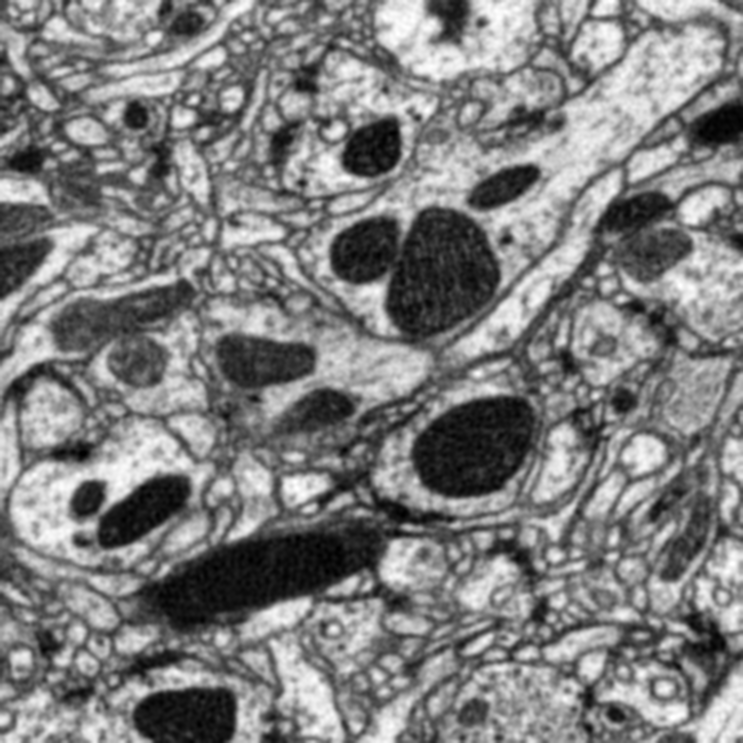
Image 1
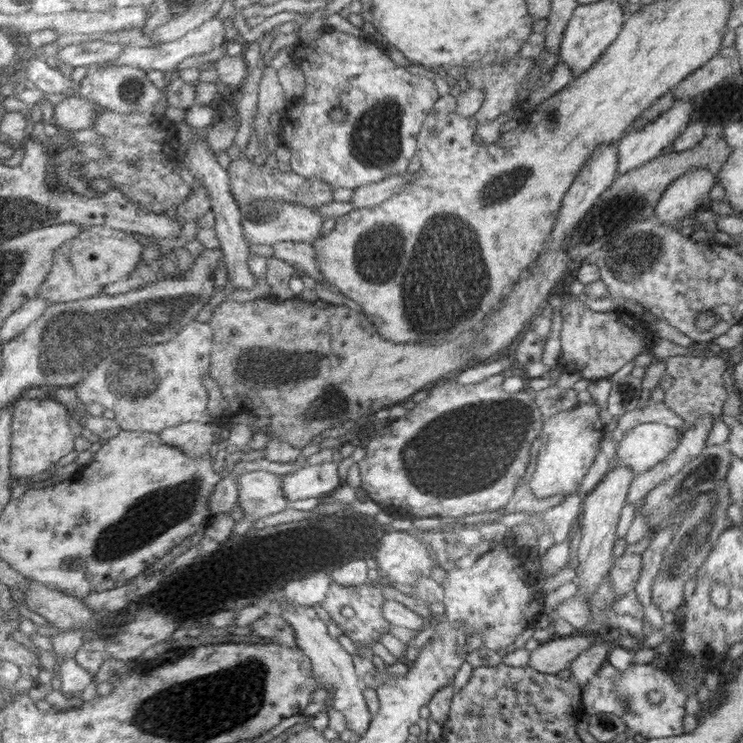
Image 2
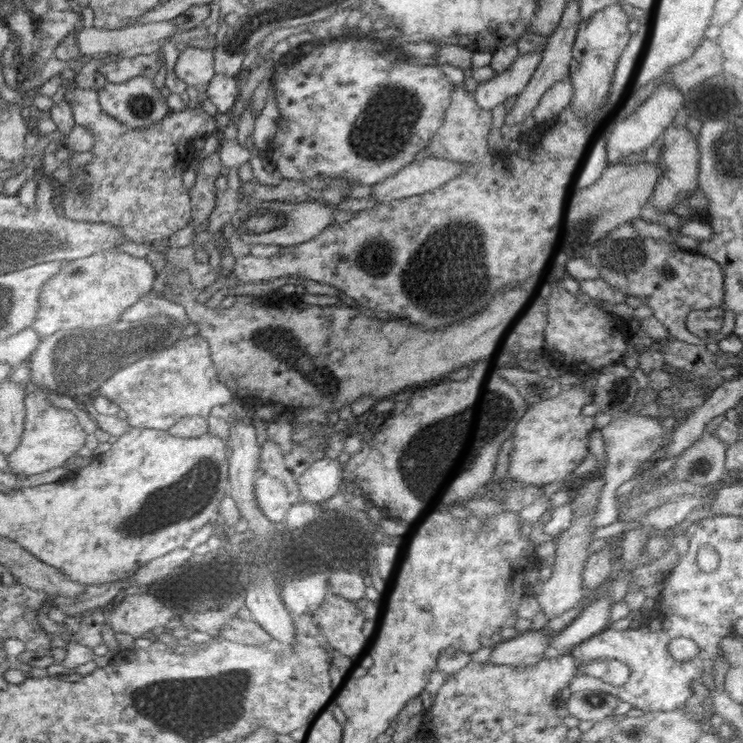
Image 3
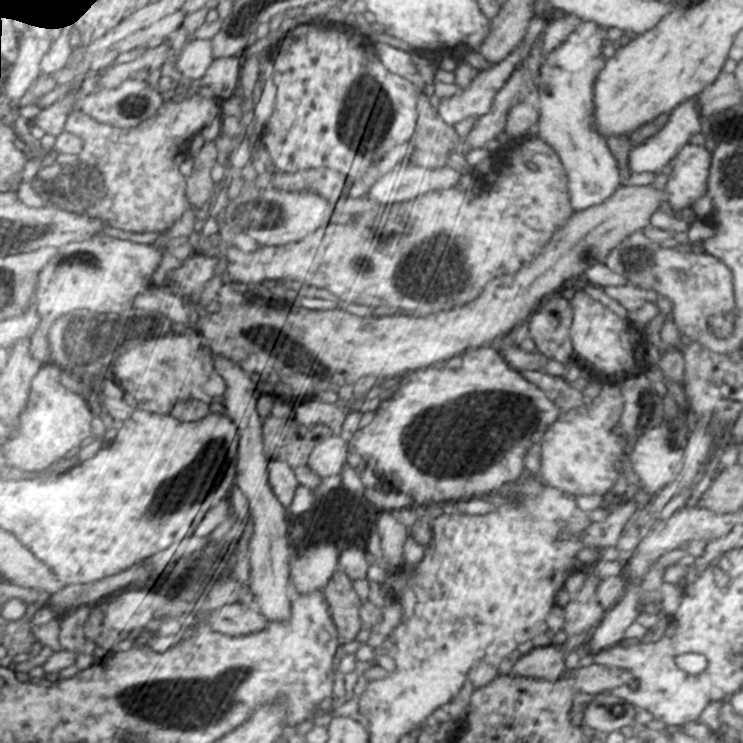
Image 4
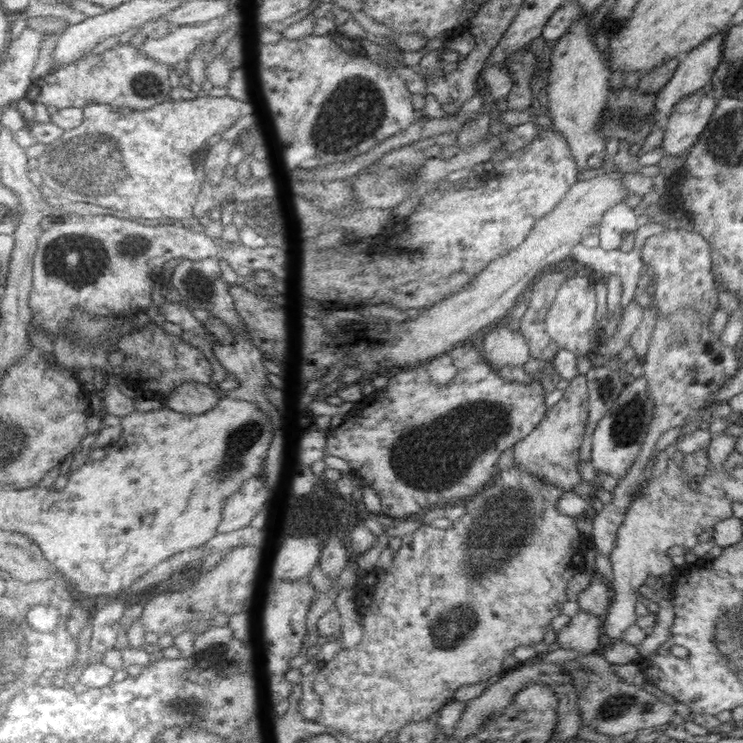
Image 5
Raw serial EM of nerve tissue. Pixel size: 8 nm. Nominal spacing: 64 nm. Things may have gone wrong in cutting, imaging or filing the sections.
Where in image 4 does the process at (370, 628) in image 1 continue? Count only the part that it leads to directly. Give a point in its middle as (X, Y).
(345, 606)

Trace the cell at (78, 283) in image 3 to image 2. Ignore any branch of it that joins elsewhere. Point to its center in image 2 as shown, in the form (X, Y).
(82, 268)

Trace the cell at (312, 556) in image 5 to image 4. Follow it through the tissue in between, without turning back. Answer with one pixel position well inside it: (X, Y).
(320, 563)

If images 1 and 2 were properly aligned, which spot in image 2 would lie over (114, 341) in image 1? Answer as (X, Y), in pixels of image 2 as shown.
(108, 358)

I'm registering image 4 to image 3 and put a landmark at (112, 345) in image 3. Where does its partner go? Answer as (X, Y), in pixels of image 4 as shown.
(117, 328)

